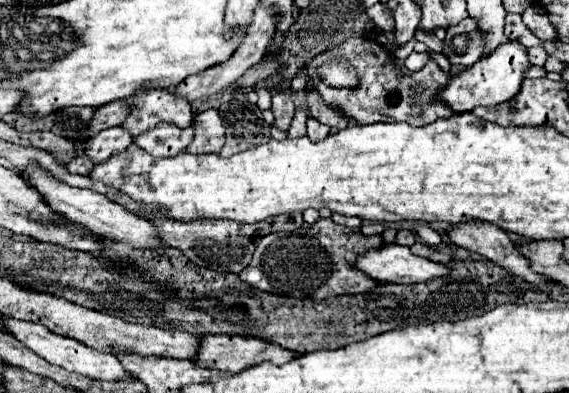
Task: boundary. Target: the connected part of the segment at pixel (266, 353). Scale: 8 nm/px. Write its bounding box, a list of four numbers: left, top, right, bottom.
[194,334,296,374]

